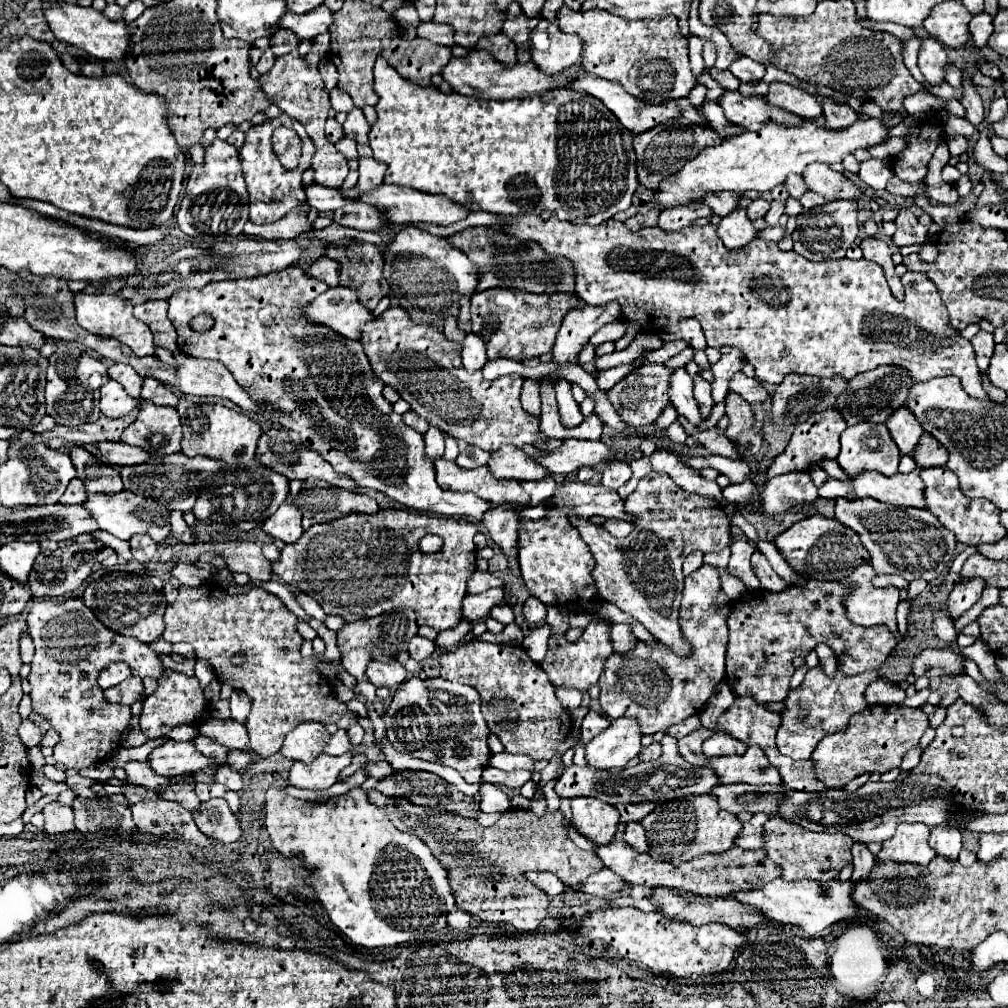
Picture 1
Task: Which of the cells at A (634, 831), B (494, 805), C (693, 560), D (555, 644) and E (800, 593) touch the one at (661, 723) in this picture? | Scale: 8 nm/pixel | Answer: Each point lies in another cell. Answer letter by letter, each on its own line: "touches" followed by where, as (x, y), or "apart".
A: apart
B: apart
C: touches (694, 571)
D: touches (603, 667)
E: touches (727, 641)

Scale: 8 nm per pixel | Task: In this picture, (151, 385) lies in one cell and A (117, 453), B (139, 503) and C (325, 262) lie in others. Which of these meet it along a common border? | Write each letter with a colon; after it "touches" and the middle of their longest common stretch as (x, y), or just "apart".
A: apart
B: apart
C: apart

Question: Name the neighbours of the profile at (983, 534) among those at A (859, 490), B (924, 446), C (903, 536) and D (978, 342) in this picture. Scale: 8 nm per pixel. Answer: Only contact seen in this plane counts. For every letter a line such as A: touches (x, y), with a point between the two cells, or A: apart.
A: touches (923, 488)
B: touches (931, 466)
C: touches (942, 524)
D: apart

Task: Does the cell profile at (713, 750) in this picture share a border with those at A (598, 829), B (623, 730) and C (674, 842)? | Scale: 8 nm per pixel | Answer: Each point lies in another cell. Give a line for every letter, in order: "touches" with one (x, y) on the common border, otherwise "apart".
A: apart
B: apart
C: apart

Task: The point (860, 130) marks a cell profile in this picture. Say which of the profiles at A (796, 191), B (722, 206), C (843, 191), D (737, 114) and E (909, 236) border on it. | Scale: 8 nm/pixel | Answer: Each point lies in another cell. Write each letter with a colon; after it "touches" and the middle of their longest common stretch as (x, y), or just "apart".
A: touches (790, 174)
B: touches (721, 191)
C: touches (816, 162)
D: touches (774, 122)
E: apart

